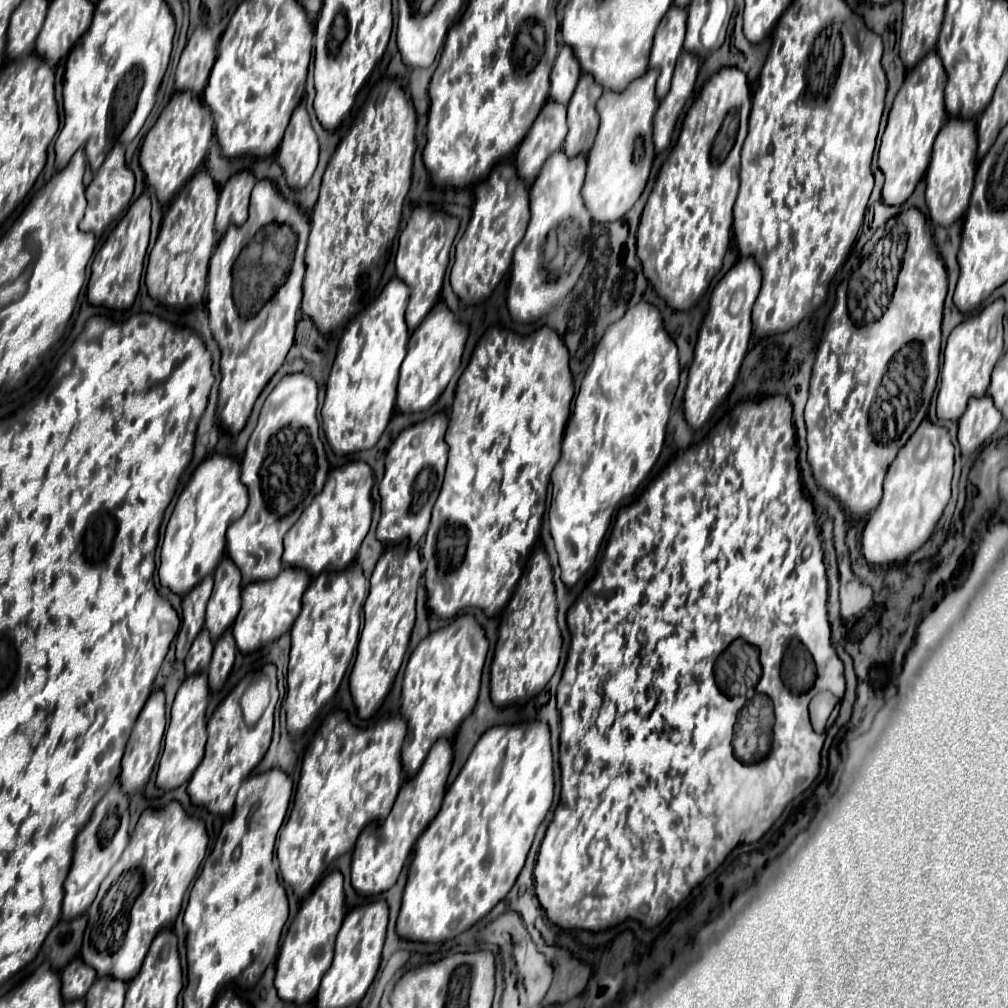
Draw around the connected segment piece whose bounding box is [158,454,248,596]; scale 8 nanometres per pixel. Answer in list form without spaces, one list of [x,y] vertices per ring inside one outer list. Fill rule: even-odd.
[[[214,454],[206,458],[182,490],[162,544],[160,582],[178,596],[186,596],[206,576],[214,574],[226,552],[226,530],[248,506],[246,486],[240,482],[240,464],[234,458]]]

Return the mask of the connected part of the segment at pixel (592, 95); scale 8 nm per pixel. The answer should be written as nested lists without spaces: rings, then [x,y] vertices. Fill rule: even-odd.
[[[582,74],[580,86],[568,104],[568,138],[564,142],[564,152],[568,158],[586,154],[588,146],[596,138],[600,116],[596,112],[596,102],[600,100],[604,88],[594,82],[590,74]]]

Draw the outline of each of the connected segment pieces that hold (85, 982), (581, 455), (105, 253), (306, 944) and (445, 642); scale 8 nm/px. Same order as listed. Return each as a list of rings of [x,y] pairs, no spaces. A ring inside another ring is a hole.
[[[74,958],[62,972],[62,996],[66,1002],[72,1000],[84,1000],[86,992],[96,980],[96,970],[92,970],[88,964],[82,962],[82,958]]]
[[[636,304],[628,310],[628,314],[624,314],[624,318],[608,326],[600,346],[596,346],[594,362],[582,380],[574,412],[566,426],[562,458],[552,472],[552,500],[556,510],[550,510],[550,532],[560,558],[562,582],[566,588],[572,588],[594,564],[618,502],[632,496],[656,464],[666,438],[666,424],[678,388],[678,374],[680,366],[676,344],[666,334],[662,316],[652,304]]]
[[[142,194],[122,216],[118,226],[110,232],[108,240],[94,256],[92,276],[88,282],[88,302],[92,306],[106,306],[112,310],[128,310],[140,290],[140,278],[144,268],[144,256],[150,236],[150,198]]]
[[[336,870],[328,874],[320,886],[306,898],[290,924],[286,940],[282,942],[278,960],[276,960],[276,990],[284,1002],[306,1004],[310,1002],[320,986],[322,976],[332,966],[334,958],[334,942],[336,934],[344,920],[344,890],[342,890],[342,874]]]
[[[464,614],[450,626],[432,632],[412,652],[404,672],[400,708],[400,714],[408,724],[400,754],[402,768],[408,778],[412,778],[420,770],[432,744],[440,738],[454,740],[460,724],[472,714],[480,692],[486,654],[488,640],[484,636],[484,630],[470,614]]]

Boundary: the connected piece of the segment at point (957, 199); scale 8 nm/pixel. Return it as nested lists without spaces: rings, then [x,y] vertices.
[[[950,118],[944,124],[936,138],[936,148],[932,152],[932,162],[926,172],[926,204],[930,210],[930,218],[936,226],[952,226],[960,220],[970,202],[974,172],[976,172],[976,124],[964,122],[962,118]]]

